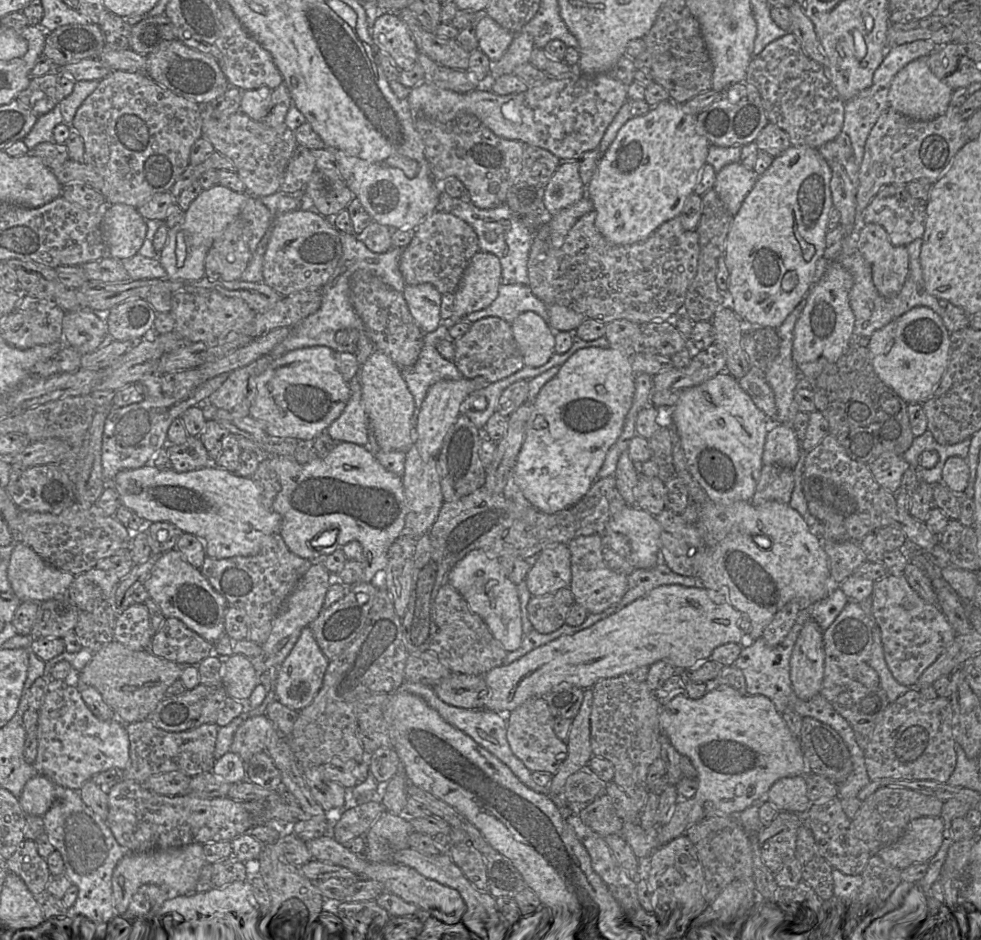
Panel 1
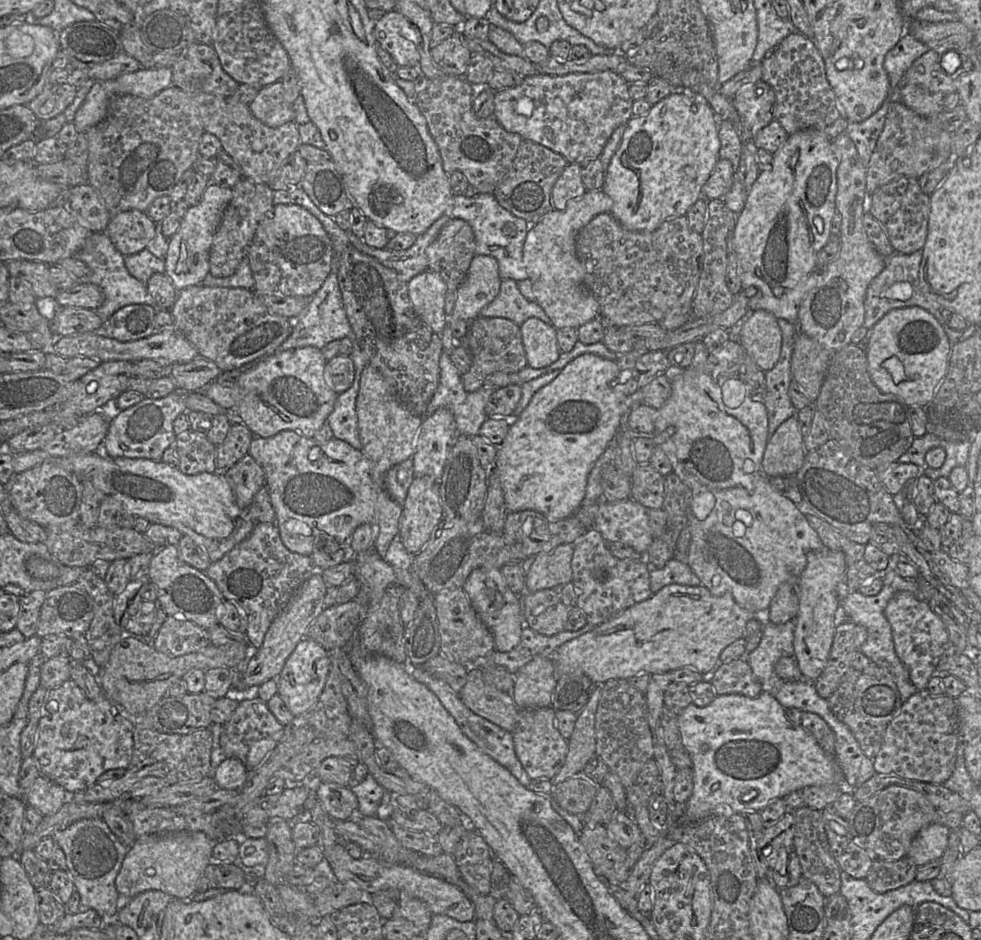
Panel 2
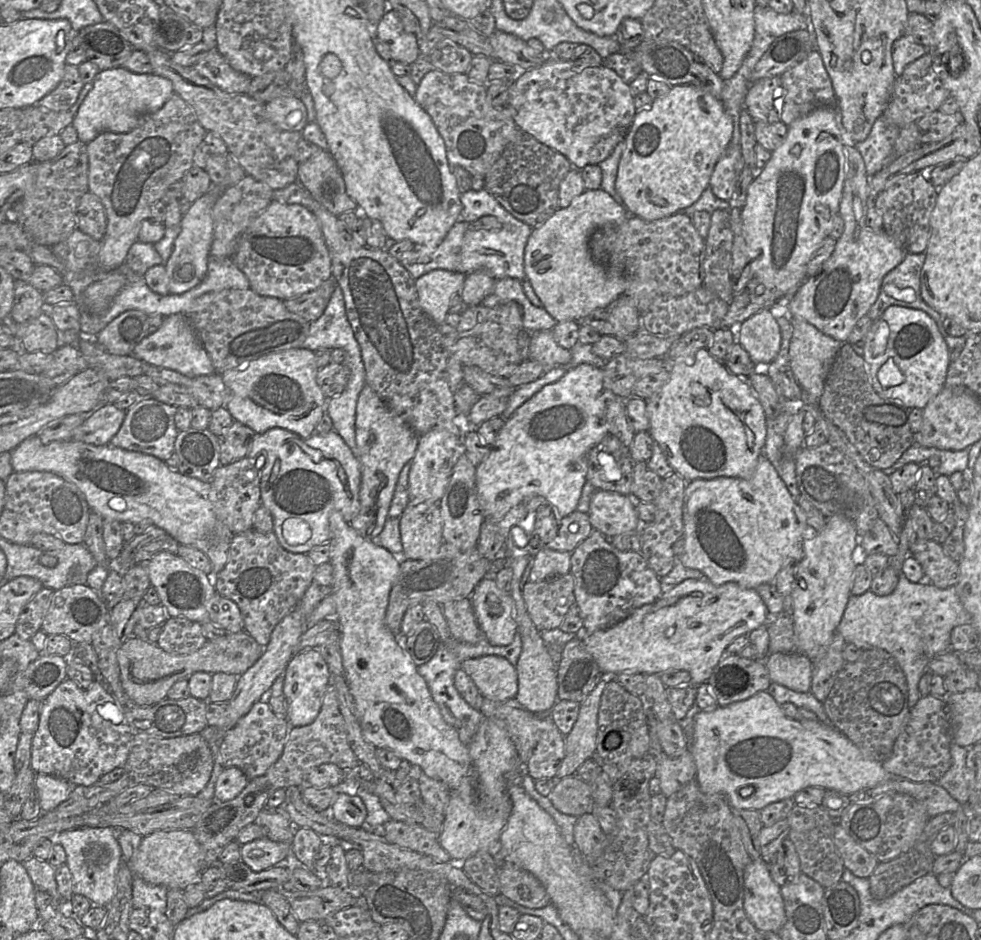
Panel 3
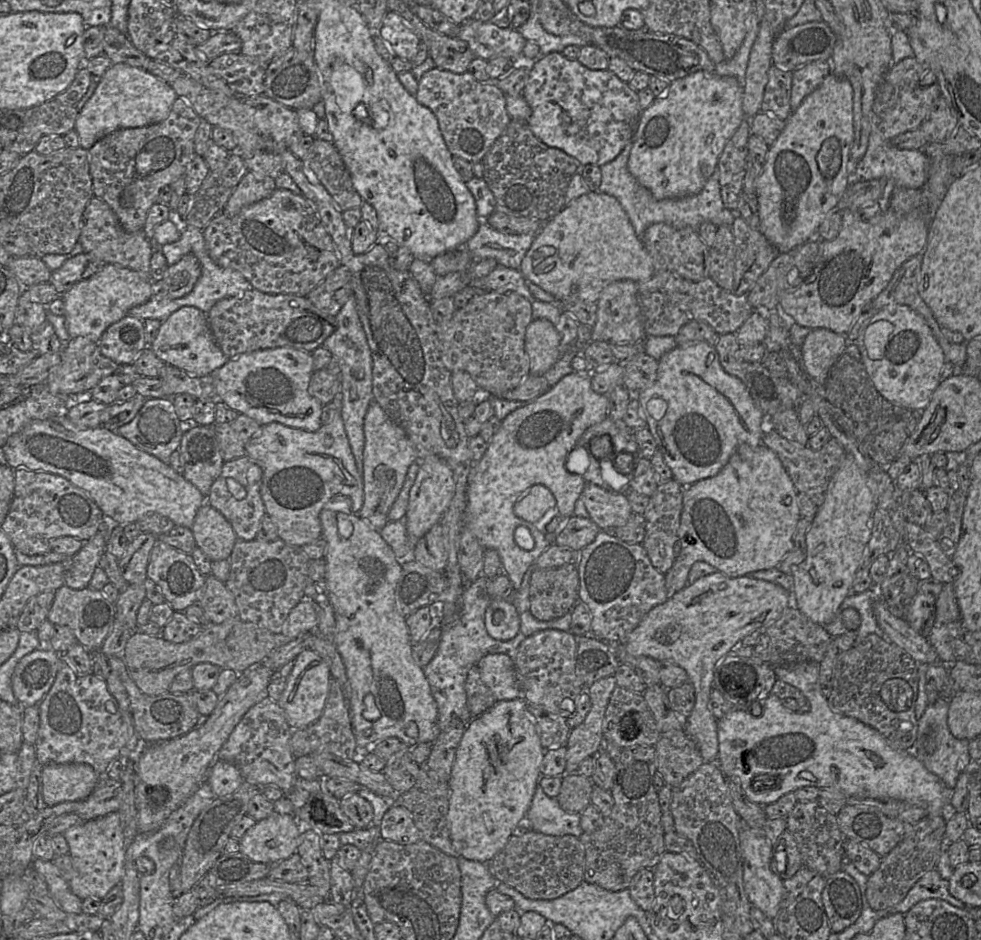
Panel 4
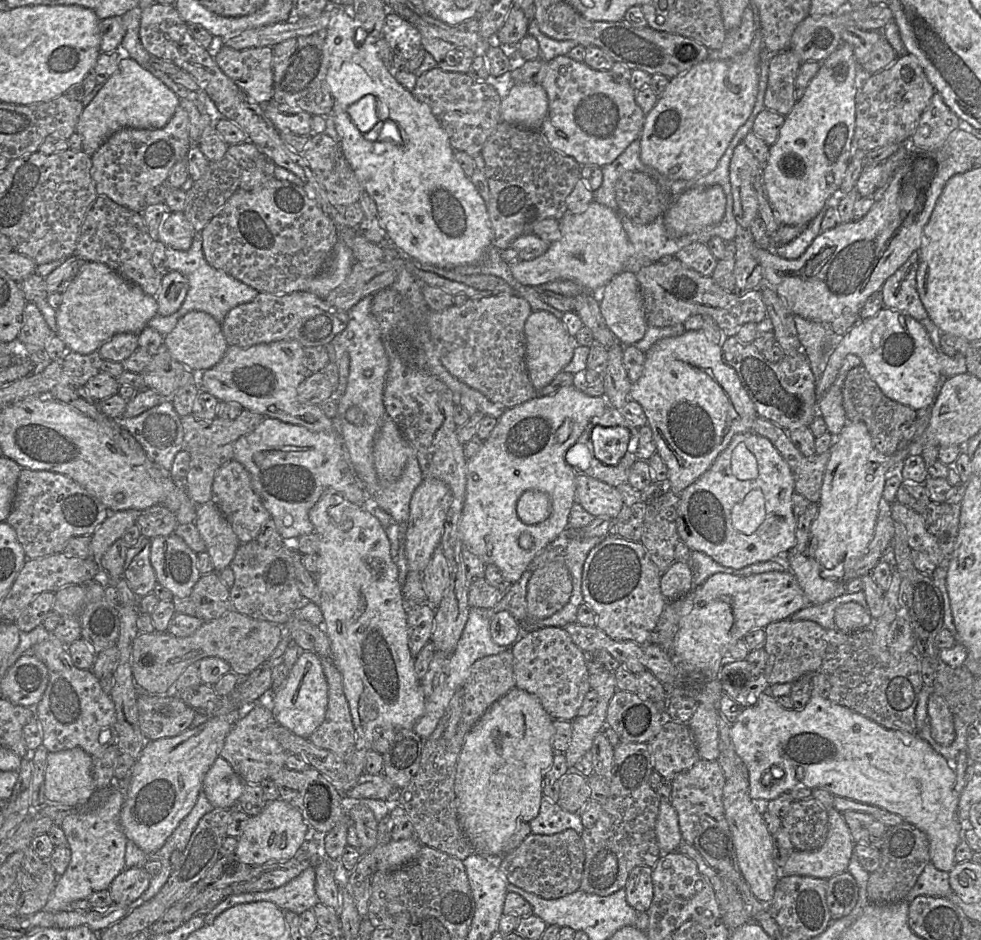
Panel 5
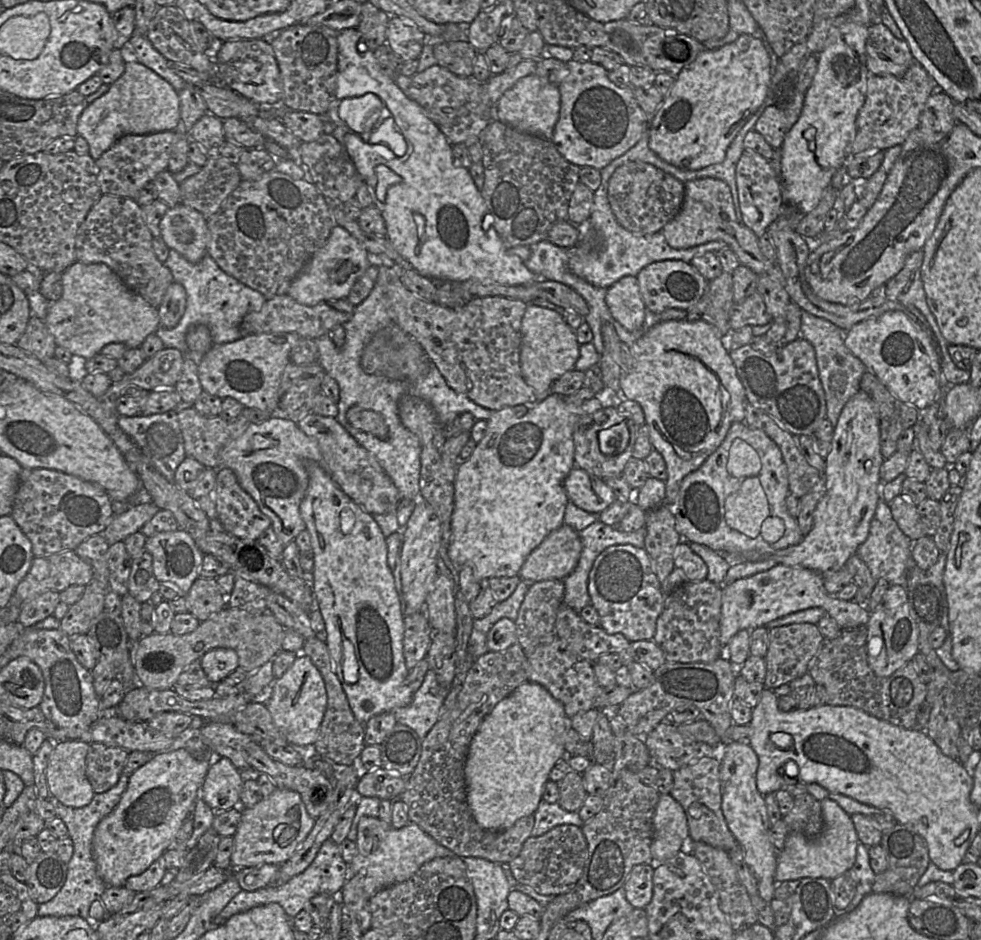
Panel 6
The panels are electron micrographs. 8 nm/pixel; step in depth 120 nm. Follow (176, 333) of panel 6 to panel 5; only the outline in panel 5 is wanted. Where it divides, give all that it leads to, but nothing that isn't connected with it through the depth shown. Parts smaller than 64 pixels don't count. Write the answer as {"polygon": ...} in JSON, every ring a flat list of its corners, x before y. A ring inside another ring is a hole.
{"polygon":[[196,234,188,250,181,251,171,247,165,248,167,270,178,271,188,280,189,289,181,307,173,314,155,315,148,322,148,326,157,330,163,337,169,334,176,326,178,320,189,311,204,311,212,315,220,324,227,313,239,304,252,301,259,293,256,289,228,275,222,270,212,267,205,259,202,249,201,236]]}

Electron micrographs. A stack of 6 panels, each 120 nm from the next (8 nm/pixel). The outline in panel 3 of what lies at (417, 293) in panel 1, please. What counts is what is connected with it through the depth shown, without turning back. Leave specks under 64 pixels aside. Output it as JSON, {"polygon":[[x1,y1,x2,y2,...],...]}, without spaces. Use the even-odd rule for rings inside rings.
{"polygon":[[436,269,415,279,419,303,437,326,444,323,450,312,451,300,456,293,461,293,465,278,466,274,461,272]]}

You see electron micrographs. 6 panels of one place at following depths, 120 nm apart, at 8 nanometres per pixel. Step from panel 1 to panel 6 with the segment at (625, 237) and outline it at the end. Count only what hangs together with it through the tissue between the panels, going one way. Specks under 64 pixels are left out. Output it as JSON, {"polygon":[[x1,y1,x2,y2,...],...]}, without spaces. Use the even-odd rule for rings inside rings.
{"polygon":[[742,34,734,42,726,44,714,50,704,48,696,57,696,59,687,67,682,69,675,77,675,81,663,101,658,108,655,115,650,119,649,123,649,148,665,162,676,166,682,170,699,170,701,168,718,164,725,158,726,151,736,137,740,129,748,122,748,120,757,112,759,107,763,104,767,97,769,87,771,85,770,72,770,57,767,53,763,42,753,35]]}

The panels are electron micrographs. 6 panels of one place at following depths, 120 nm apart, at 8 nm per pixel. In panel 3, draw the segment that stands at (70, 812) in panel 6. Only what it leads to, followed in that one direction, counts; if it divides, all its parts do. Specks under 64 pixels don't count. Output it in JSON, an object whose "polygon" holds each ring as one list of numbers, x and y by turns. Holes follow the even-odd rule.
{"polygon":[[112,827,74,828,59,833,55,841,65,849,73,894,85,896,93,906,107,907,116,892,116,875,122,856,117,830]]}

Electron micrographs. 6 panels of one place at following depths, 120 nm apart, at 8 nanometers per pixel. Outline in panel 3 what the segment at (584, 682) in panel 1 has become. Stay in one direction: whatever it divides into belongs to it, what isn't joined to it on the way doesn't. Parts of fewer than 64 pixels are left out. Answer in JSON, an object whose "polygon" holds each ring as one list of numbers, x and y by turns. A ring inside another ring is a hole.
{"polygon":[[687,579,665,590,653,603,636,609,620,623,598,630,583,638,587,651,607,676,619,673,661,674,669,669,686,670,690,673,694,686,707,682,714,668,726,654,728,645,737,637,748,635,753,630,766,625,769,612,756,589,748,589,734,582,715,586,705,580]]}

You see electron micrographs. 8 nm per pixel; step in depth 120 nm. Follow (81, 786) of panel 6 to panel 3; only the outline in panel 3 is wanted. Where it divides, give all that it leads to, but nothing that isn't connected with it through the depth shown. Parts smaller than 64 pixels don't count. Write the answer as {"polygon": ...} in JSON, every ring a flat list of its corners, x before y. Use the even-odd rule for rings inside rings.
{"polygon":[[39,773,36,774,34,787,38,793,41,809,45,813,66,801,75,786,65,779]]}

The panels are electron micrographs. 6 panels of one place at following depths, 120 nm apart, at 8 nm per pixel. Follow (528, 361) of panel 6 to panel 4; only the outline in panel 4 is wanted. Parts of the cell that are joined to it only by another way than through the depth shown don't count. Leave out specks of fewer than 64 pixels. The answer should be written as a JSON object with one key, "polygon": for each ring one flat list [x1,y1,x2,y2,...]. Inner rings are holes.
{"polygon":[[535,319,526,329,525,350,529,358,530,374,543,376,561,357,561,336,554,324]]}

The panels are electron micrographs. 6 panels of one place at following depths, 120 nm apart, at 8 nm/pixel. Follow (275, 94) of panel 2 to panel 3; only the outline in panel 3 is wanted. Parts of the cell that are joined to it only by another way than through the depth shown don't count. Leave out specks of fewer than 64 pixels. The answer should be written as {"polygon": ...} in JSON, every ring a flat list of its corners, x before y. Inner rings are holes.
{"polygon":[[282,96,265,103,270,121,283,131,299,131,308,124,307,110,298,96]]}

